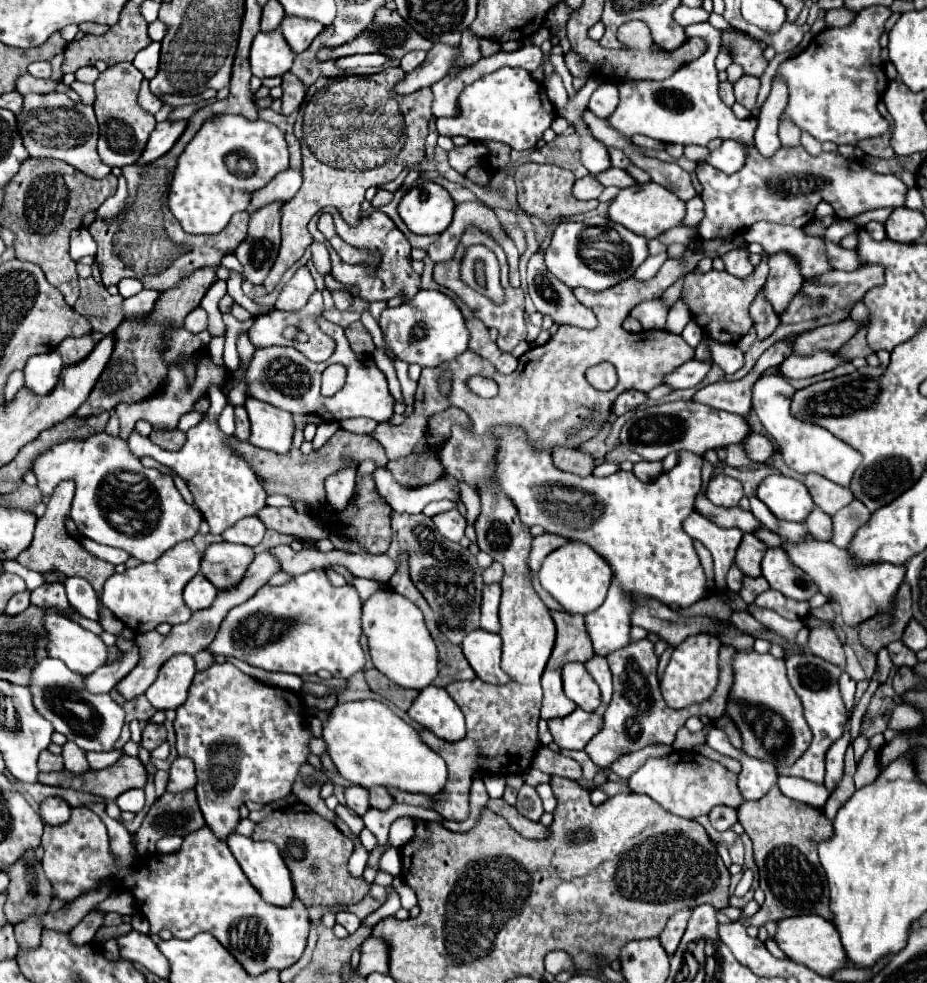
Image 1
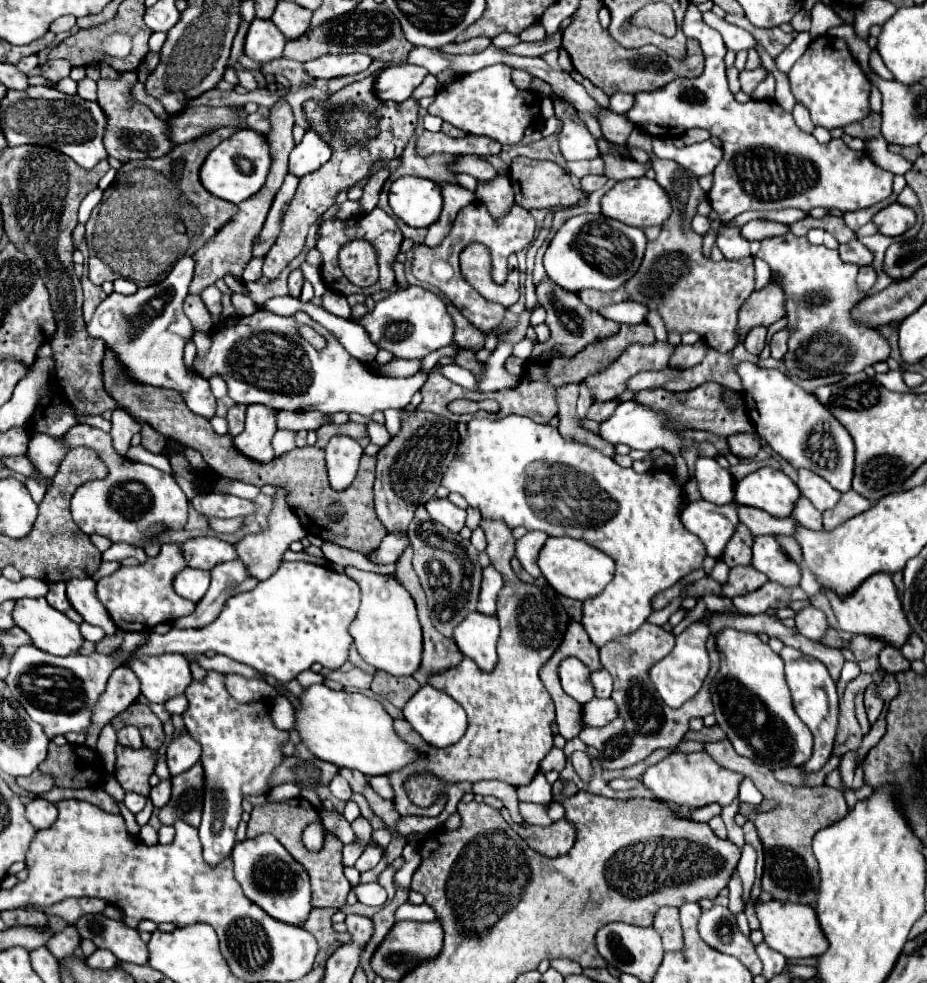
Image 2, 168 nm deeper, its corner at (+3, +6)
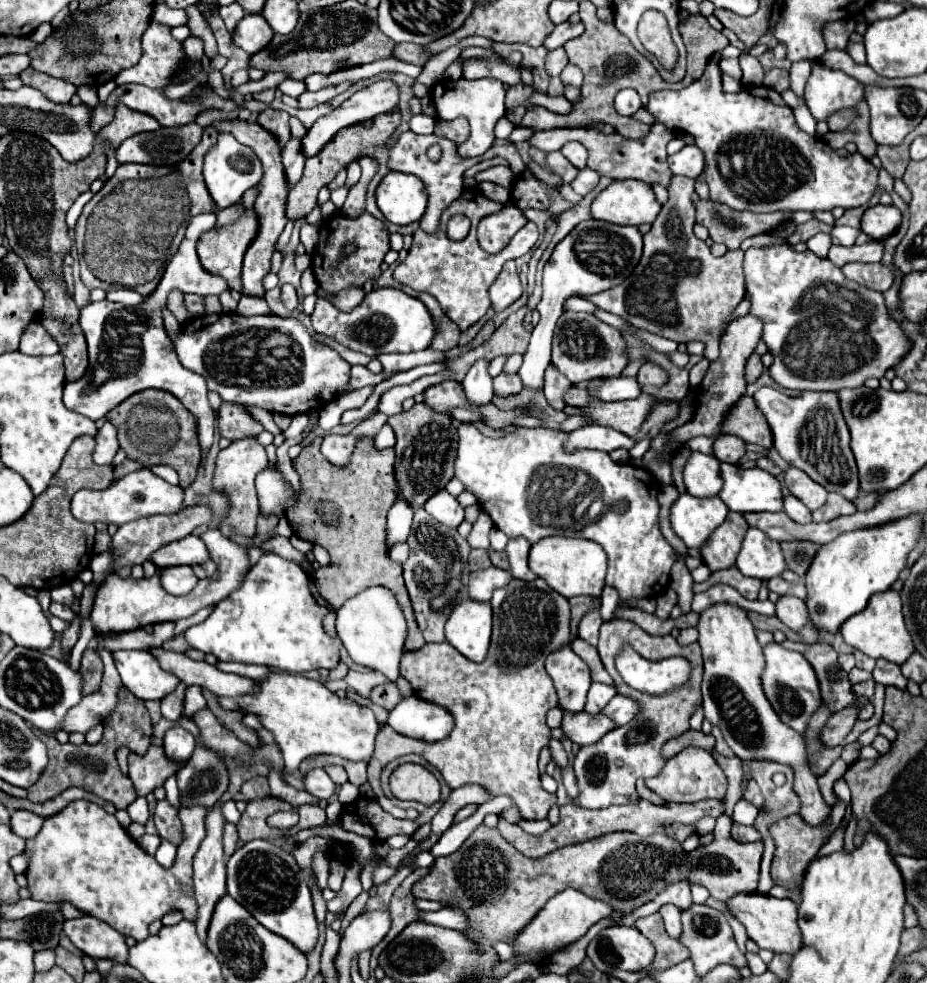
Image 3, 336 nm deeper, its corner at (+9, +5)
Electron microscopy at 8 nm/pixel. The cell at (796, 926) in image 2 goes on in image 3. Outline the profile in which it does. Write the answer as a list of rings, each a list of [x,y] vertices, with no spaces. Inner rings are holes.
[[[738,893],[726,901],[726,909],[746,927],[748,937],[760,949],[794,955],[802,947],[802,935],[796,923],[798,921],[796,903],[792,903],[790,899],[776,899],[772,895],[762,895],[762,893]]]

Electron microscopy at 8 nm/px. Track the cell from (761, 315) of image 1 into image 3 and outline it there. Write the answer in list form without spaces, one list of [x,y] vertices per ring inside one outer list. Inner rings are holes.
[[[752,353],[752,357],[748,359],[748,365],[746,365],[746,381],[754,383],[762,375],[762,369],[764,369],[764,365],[760,361],[760,355]]]

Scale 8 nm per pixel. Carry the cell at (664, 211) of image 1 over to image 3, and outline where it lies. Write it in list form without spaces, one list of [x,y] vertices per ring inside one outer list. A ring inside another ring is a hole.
[[[612,181],[592,203],[592,217],[616,225],[654,223],[660,203],[648,183]]]

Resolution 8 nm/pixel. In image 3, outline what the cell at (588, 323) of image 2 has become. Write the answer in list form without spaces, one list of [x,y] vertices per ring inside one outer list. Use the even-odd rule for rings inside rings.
[[[562,313],[554,329],[552,341],[552,363],[564,373],[574,385],[590,379],[620,377],[622,369],[628,365],[626,341],[622,333],[590,313]]]

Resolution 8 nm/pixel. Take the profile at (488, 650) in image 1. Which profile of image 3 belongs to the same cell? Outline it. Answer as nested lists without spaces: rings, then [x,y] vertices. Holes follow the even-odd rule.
[[[466,599],[458,603],[446,621],[446,641],[460,651],[466,659],[482,663],[492,633],[492,609],[490,603],[476,603]]]

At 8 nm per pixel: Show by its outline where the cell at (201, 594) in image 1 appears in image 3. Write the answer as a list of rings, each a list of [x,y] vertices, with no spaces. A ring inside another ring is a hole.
[[[188,565],[168,567],[168,569],[164,567],[164,569],[158,569],[158,575],[160,575],[160,583],[164,591],[168,591],[170,595],[186,595],[198,583],[198,577]]]

